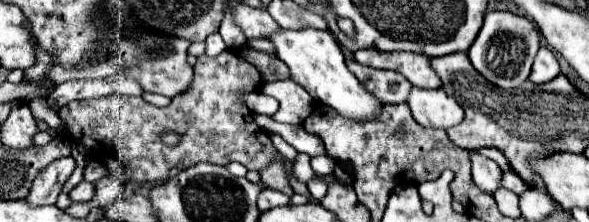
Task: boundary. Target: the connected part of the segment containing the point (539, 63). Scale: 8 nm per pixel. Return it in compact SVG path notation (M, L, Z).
M541 48L537 52L537 56L535 56L529 80L533 84L547 84L555 76L559 76L559 62L555 60L555 56L553 56L553 52L549 48Z

